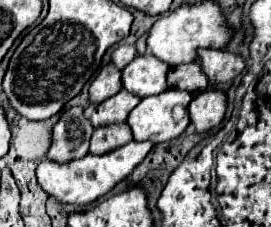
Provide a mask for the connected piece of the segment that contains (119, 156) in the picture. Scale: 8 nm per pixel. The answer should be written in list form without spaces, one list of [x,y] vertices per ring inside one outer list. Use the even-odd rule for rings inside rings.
[[[132,140],[120,148],[114,148],[114,152],[106,152],[100,156],[86,154],[84,158],[76,158],[76,160],[62,162],[62,164],[42,158],[42,162],[38,164],[36,176],[38,176],[40,186],[56,200],[66,202],[66,204],[74,204],[74,206],[86,206],[86,204],[98,200],[100,196],[104,196],[114,184],[124,180],[146,158],[150,148],[152,148],[152,142]]]

